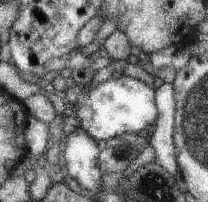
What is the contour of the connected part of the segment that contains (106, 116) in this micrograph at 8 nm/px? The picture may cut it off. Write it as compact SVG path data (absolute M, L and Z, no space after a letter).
M119 76L111 78L93 88L89 94L79 94L79 103L75 105L74 115L90 138L95 141L119 137L123 133L147 135L153 129L158 118L156 90L149 88L137 78Z

